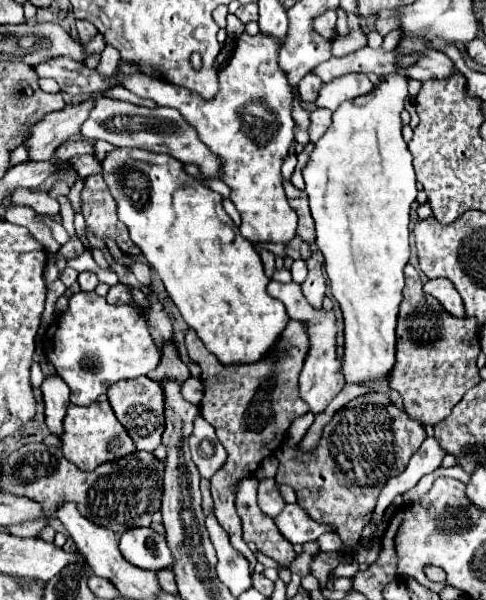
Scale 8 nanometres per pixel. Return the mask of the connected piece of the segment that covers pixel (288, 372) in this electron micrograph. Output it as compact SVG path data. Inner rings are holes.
M290 319L280 339L276 339L274 349L268 351L264 359L258 359L256 363L236 363L236 365L220 363L204 347L196 331L188 329L184 337L190 359L202 367L200 381L204 385L204 399L200 403L200 415L216 429L216 437L228 451L224 467L210 479L216 519L228 531L232 547L238 549L250 561L252 571L256 559L254 553L248 549L246 541L242 539L242 525L234 503L236 487L244 477L256 473L260 463L284 443L290 423L308 411L308 405L298 397L298 375L308 355L306 329L308 327L304 327L304 323Z

